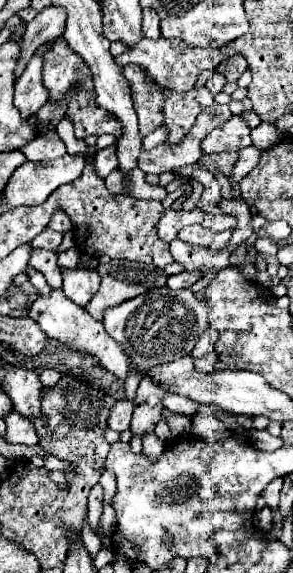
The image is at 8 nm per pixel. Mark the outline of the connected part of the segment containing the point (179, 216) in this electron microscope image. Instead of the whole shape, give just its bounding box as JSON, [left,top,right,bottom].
[157,209,205,243]

